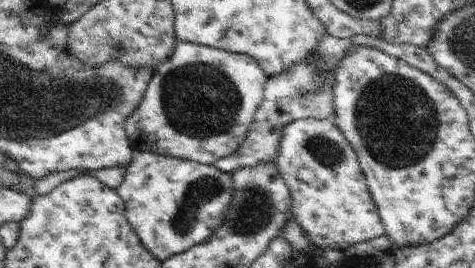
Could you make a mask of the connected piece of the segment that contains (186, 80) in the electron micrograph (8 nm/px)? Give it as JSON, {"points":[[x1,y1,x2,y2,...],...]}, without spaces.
{"points":[[178,41,170,57,159,64,149,81,143,100,127,118,124,127,135,151,166,154,214,165,220,158,233,154,245,142,256,110,263,102,267,81,268,76,257,61,247,55]]}

